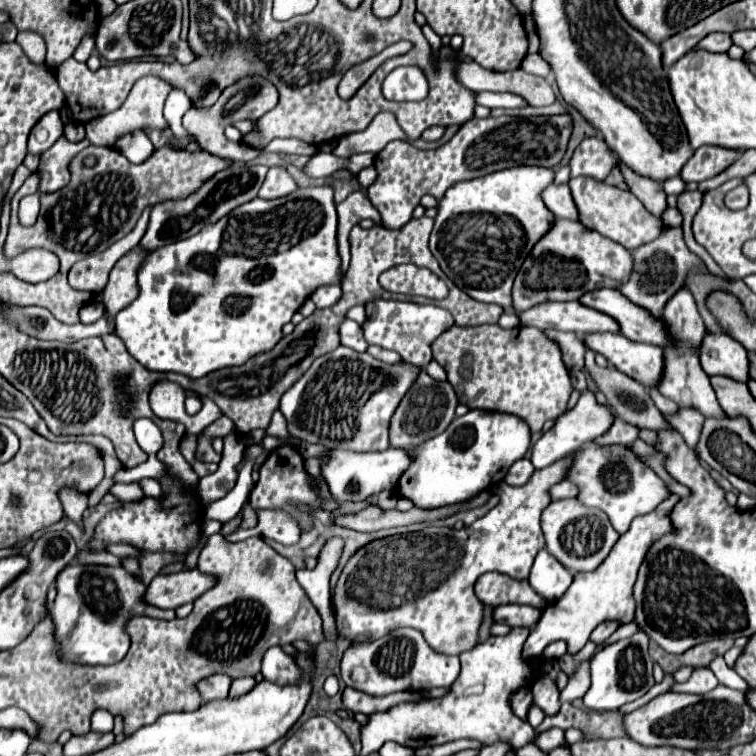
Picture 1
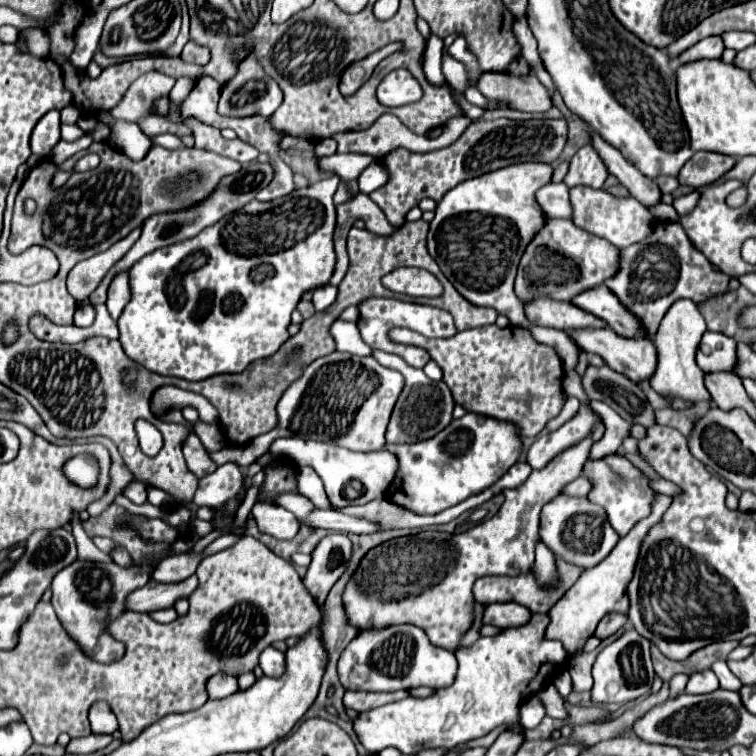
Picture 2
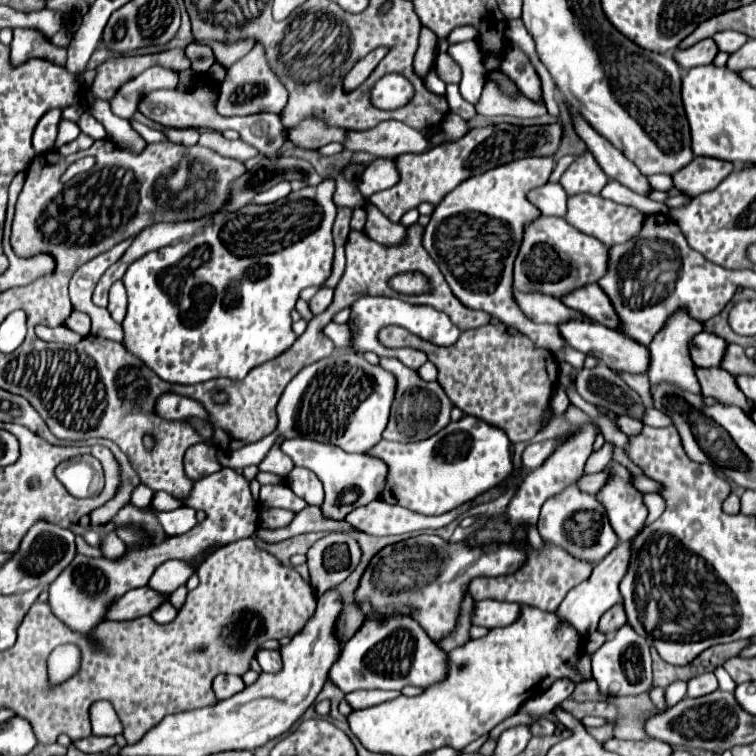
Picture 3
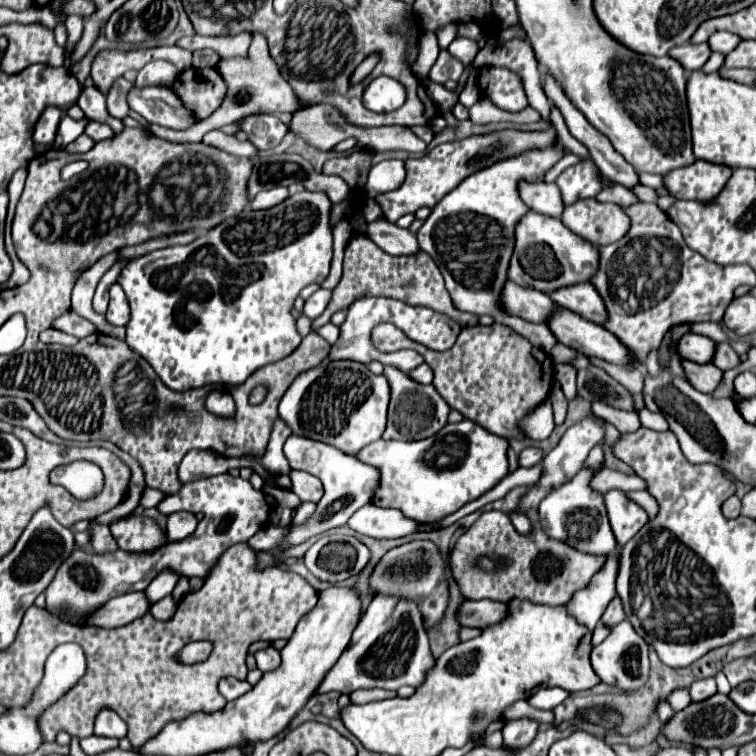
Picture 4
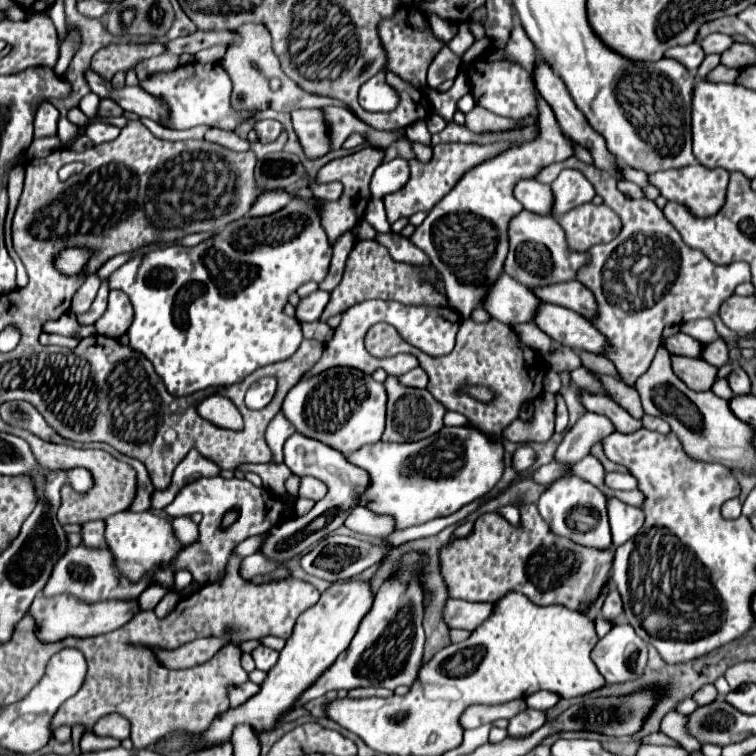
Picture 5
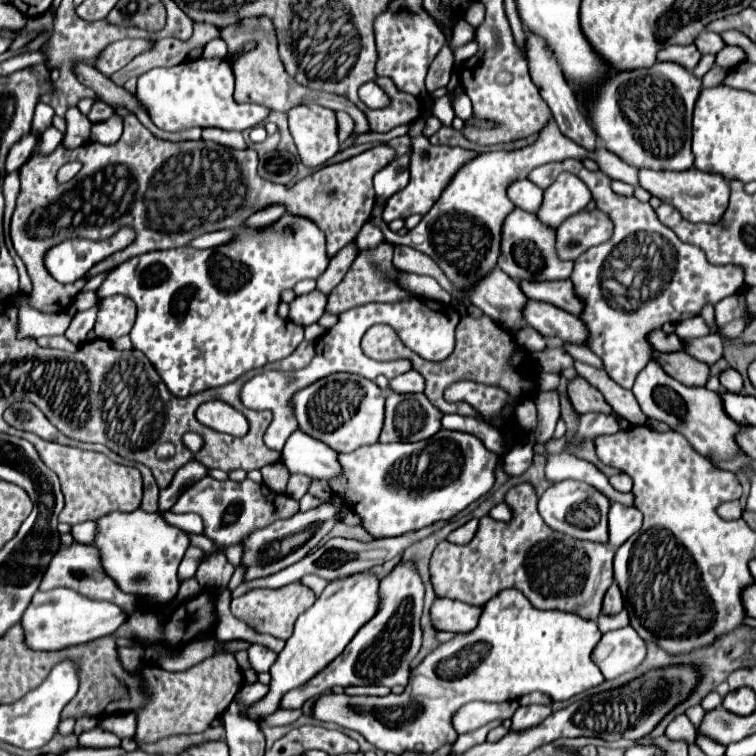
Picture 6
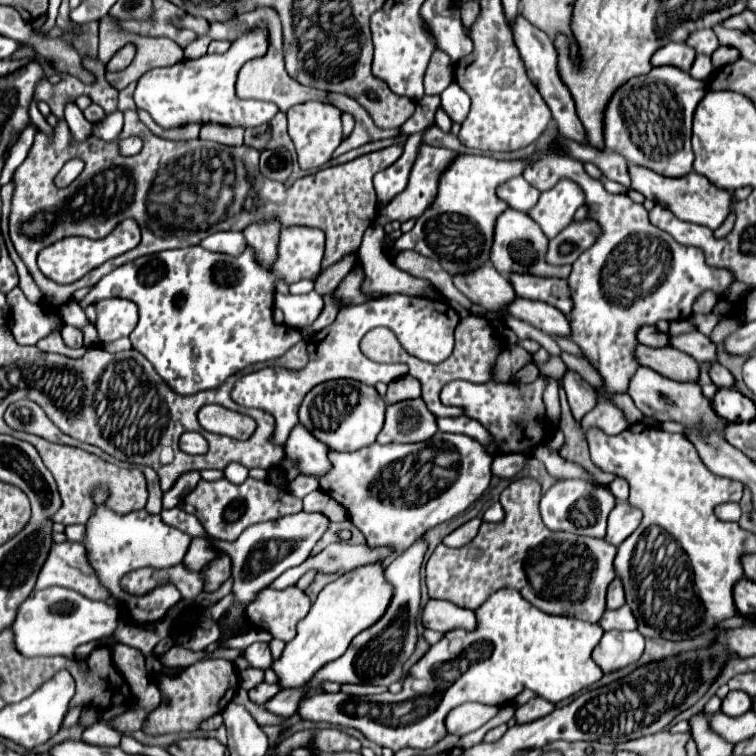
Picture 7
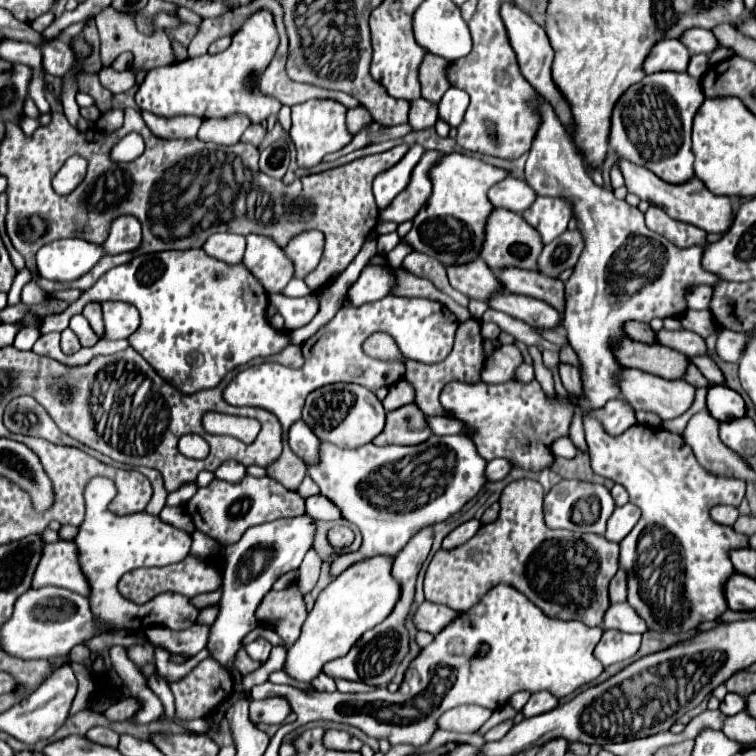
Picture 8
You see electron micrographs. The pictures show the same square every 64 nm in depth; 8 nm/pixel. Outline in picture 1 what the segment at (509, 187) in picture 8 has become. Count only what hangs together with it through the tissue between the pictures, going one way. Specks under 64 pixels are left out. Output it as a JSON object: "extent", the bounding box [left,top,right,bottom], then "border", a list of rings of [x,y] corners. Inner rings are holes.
{"extent":[542,184,578,220],"border":[[[552,184],[542,192],[542,200],[548,206],[548,210],[556,216],[556,218],[568,218],[568,220],[578,220],[578,208],[572,200],[570,188],[568,184]]]}

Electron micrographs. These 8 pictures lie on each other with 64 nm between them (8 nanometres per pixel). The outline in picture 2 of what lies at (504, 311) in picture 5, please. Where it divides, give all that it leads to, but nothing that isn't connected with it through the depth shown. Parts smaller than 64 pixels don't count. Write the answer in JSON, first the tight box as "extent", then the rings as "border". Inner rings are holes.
{"extent":[524,298,608,330],"border":[[[548,298],[532,300],[524,306],[524,314],[528,322],[536,326],[548,326],[558,330],[572,330],[572,328],[608,328],[604,320],[576,308],[572,302],[556,302]]]}

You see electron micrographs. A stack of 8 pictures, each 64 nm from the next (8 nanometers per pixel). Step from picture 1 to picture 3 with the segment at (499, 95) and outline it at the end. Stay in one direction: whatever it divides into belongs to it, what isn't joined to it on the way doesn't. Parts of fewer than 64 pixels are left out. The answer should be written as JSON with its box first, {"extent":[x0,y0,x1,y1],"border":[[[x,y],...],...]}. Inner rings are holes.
{"extent":[448,40,487,104],"border":[[[474,40],[451,44],[448,54],[456,61],[462,70],[460,94],[470,104],[478,104],[487,72],[481,62],[478,43]]]}

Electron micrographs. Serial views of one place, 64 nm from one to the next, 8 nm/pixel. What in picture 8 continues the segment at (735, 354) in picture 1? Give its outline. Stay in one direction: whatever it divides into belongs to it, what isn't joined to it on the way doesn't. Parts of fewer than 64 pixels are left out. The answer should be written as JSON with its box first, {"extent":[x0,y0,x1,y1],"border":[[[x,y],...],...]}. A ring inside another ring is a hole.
{"extent":[624,322,658,344],"border":[[[628,322],[628,324],[624,326],[624,330],[626,330],[626,334],[632,336],[632,340],[636,340],[636,342],[644,342],[644,344],[656,344],[656,342],[658,342],[654,330],[652,330],[648,324]]]}

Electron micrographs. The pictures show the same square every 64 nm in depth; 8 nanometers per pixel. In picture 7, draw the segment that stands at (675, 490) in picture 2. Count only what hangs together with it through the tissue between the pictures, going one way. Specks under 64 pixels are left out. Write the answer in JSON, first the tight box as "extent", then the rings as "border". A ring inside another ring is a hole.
{"extent":[610,478,628,500],"border":[[[614,478],[610,482],[610,492],[616,496],[616,500],[626,500],[628,498],[628,482],[620,480],[620,478]]]}

